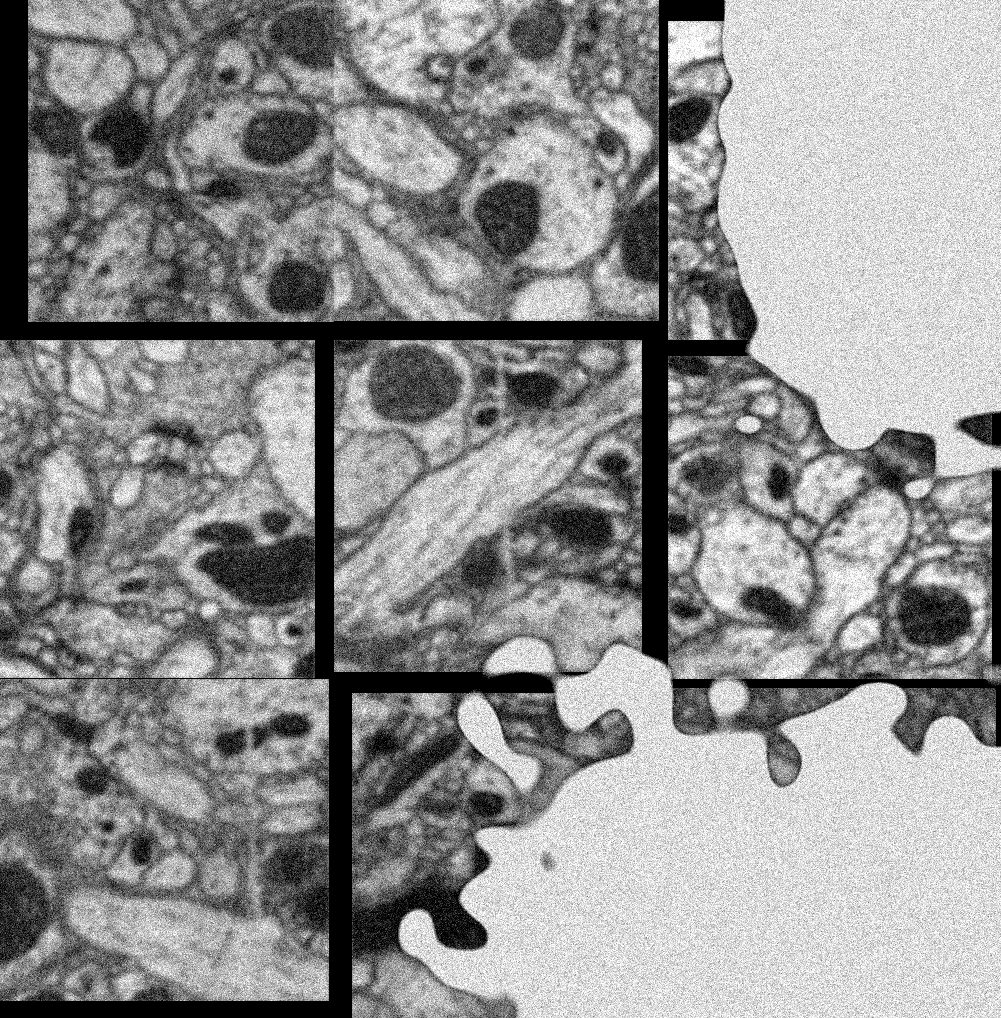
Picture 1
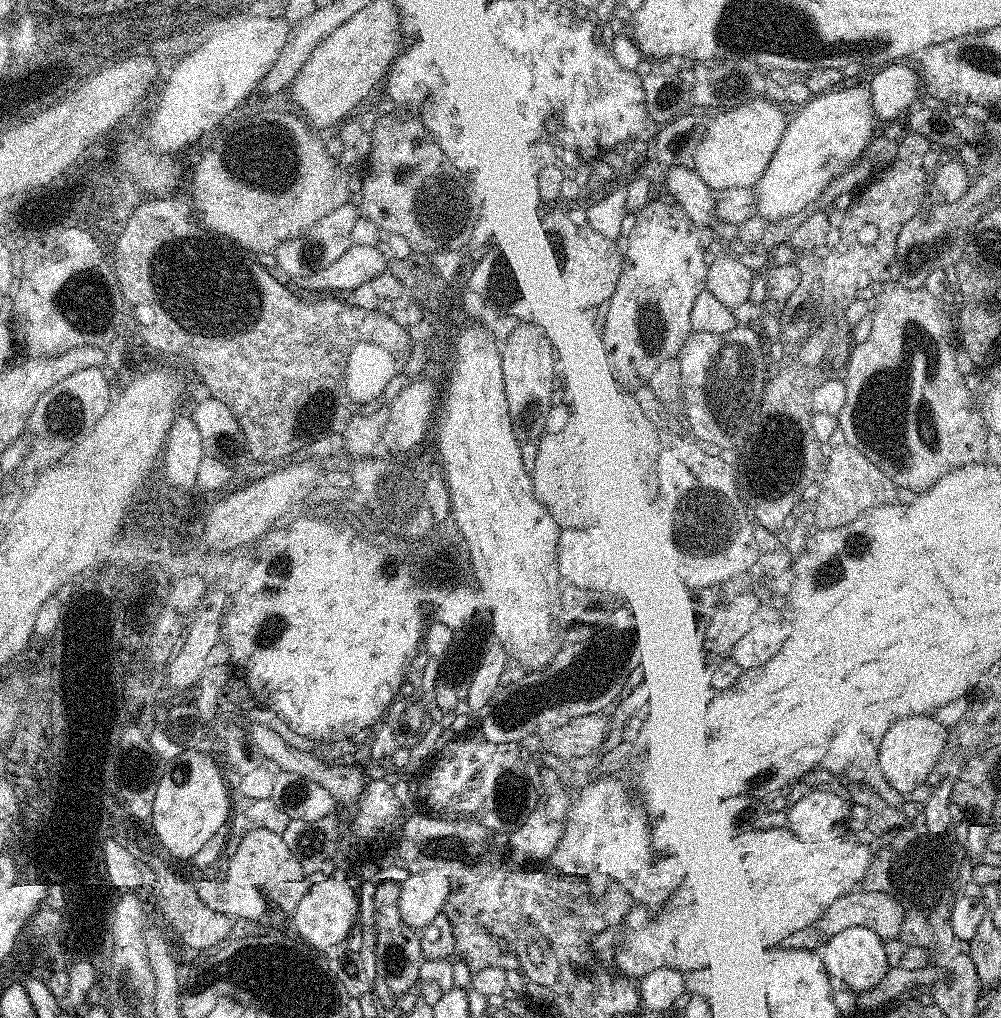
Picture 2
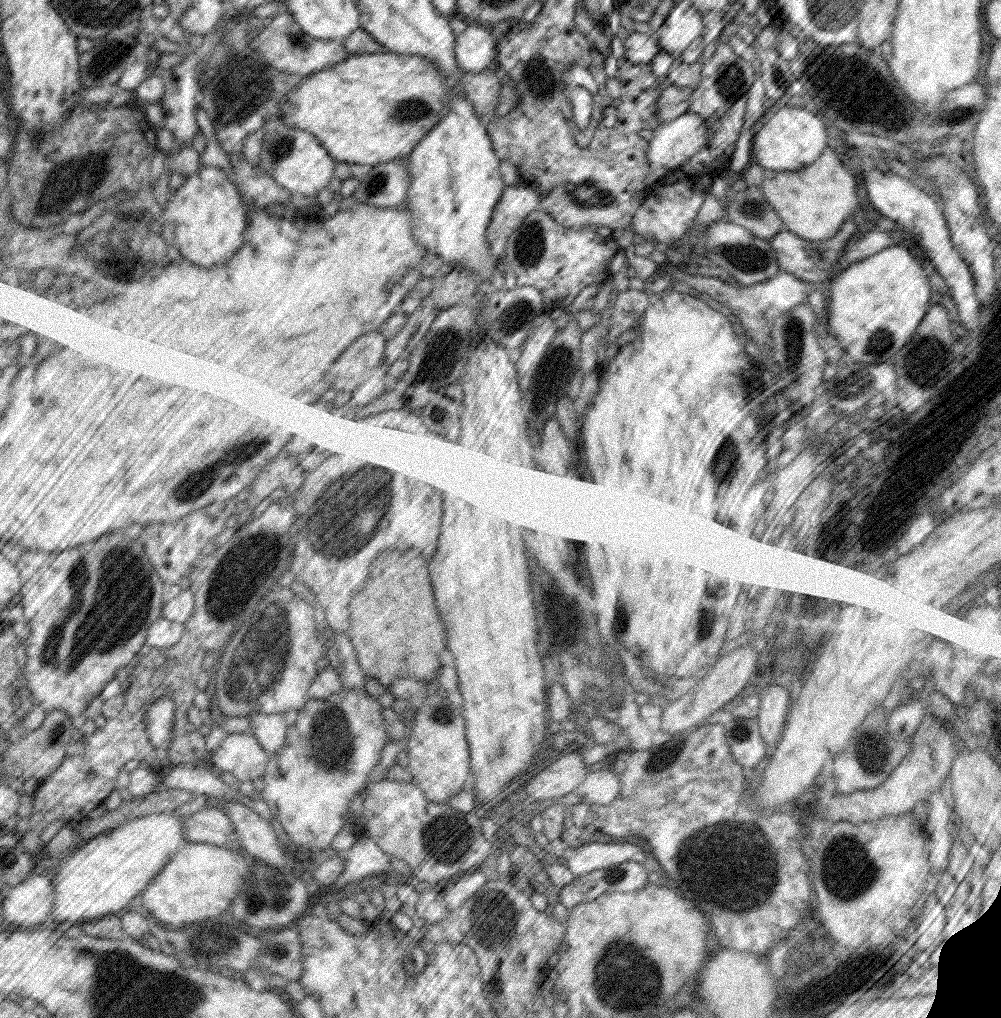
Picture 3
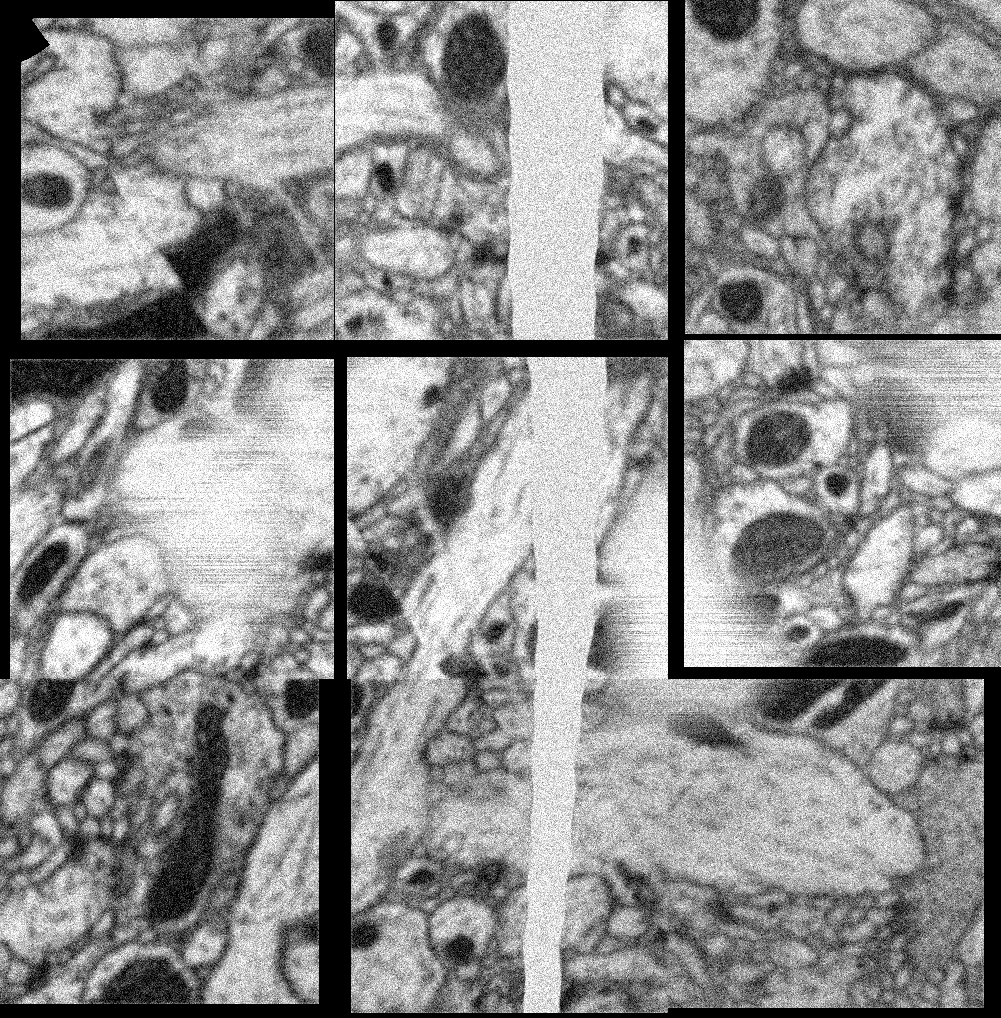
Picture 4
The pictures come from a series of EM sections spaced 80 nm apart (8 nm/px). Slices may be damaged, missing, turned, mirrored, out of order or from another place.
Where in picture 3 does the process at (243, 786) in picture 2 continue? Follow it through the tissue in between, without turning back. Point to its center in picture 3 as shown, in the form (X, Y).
(757, 304)

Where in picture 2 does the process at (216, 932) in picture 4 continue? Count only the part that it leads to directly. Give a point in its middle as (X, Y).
(660, 990)

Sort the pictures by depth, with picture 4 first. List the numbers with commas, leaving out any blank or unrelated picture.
4, 1, 3, 2

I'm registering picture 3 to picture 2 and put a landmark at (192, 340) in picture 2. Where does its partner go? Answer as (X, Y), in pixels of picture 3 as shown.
(753, 817)

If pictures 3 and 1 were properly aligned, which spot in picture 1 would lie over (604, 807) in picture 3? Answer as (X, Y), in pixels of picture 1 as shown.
(14, 762)

